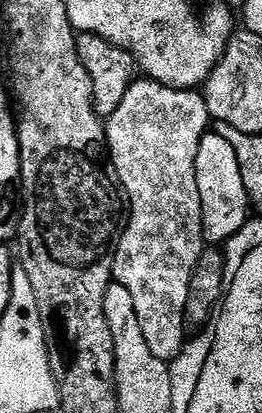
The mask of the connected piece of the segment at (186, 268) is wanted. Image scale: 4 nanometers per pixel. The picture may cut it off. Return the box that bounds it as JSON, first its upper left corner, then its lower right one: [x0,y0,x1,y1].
[105,80,212,364]

